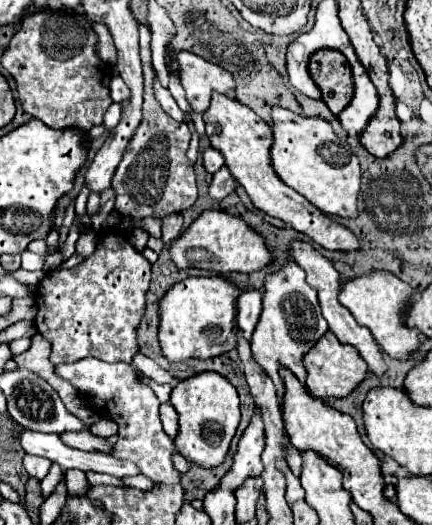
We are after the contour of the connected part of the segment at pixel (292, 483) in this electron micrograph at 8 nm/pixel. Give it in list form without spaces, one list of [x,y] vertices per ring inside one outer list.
[[[280,459],[278,461],[278,469],[284,471],[284,475],[286,475],[286,499],[288,499],[288,503],[294,503],[296,499],[304,497],[304,489],[300,485],[300,481],[292,475],[292,471],[286,467],[286,461]]]

